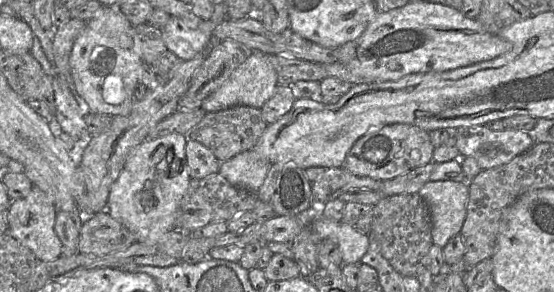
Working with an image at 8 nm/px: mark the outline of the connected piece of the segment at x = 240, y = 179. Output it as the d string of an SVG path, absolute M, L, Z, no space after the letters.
M251 149L222 162L219 173L238 188L258 192L270 166L269 160Z

